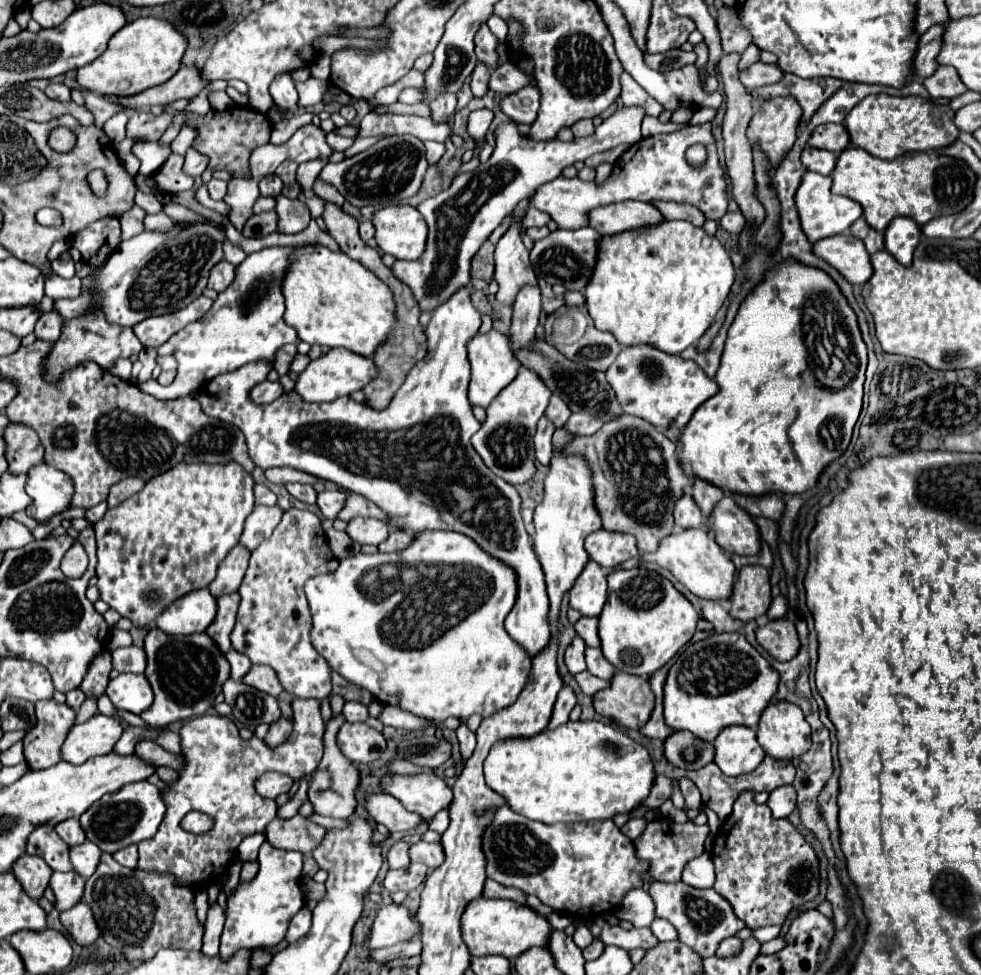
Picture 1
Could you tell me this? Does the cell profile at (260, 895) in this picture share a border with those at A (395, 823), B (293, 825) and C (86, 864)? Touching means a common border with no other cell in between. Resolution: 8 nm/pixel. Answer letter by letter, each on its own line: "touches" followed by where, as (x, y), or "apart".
A: apart
B: touches (283, 848)
C: apart

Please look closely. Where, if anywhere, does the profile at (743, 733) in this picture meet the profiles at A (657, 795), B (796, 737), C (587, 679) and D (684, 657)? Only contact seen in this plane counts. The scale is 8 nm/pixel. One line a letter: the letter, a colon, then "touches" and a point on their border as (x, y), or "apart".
A: apart
B: touches (759, 744)
C: apart
D: touches (731, 726)

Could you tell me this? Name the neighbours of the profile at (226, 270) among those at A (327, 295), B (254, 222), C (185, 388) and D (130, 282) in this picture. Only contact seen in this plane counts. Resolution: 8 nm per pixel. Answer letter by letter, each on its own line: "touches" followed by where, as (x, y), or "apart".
A: apart
B: apart
C: touches (231, 282)
D: touches (210, 271)

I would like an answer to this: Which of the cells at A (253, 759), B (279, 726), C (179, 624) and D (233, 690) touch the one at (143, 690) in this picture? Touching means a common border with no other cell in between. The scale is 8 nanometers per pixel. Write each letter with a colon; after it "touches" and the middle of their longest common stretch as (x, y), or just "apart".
A: apart
B: apart
C: apart
D: apart

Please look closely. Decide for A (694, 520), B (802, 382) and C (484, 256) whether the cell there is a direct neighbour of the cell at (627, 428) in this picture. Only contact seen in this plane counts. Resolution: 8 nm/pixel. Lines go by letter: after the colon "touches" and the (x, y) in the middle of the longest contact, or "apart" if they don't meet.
A: touches (674, 507)
B: touches (678, 456)
C: apart

